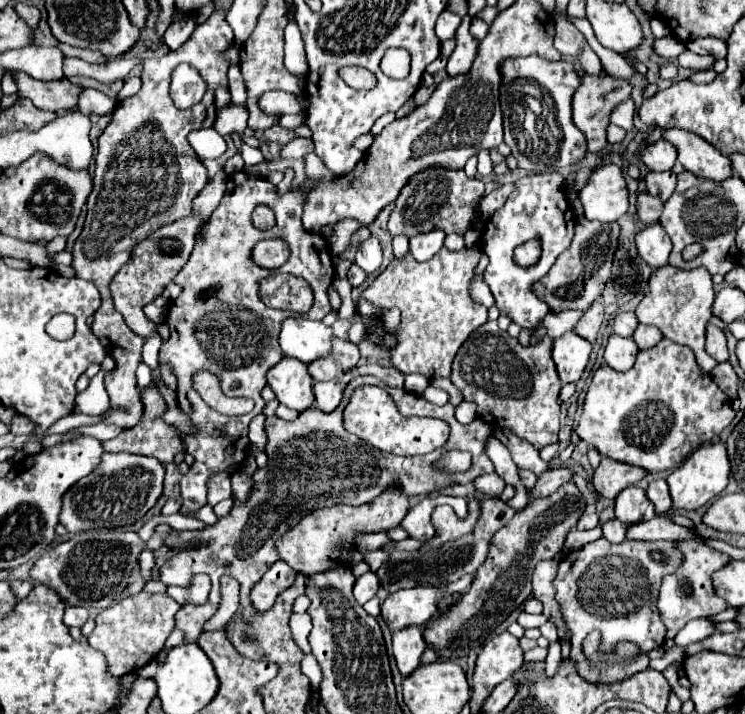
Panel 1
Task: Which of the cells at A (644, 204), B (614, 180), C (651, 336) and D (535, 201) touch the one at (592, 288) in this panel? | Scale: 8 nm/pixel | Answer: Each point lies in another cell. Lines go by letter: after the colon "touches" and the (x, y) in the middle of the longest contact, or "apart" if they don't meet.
A: apart
B: touches (599, 221)
C: apart
D: touches (549, 270)

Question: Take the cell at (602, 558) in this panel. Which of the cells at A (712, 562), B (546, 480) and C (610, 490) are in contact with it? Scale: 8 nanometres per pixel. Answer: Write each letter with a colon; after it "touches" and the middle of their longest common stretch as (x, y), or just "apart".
A: touches (660, 587)
B: apart
C: apart

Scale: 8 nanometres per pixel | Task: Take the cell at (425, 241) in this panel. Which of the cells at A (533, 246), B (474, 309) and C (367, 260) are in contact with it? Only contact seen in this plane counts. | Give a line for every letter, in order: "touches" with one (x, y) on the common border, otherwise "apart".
A: apart
B: touches (425, 260)
C: apart

